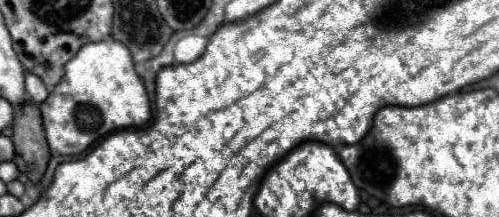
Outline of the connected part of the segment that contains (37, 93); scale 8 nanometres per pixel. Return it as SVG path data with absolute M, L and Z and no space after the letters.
M29 72L25 74L25 88L35 104L41 104L49 96L49 90L43 86L43 82L35 74L29 74Z

